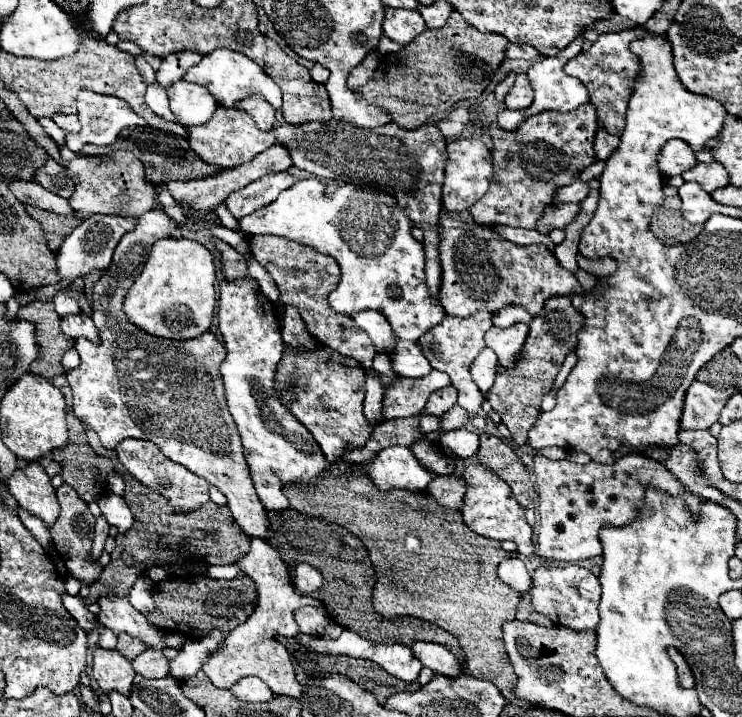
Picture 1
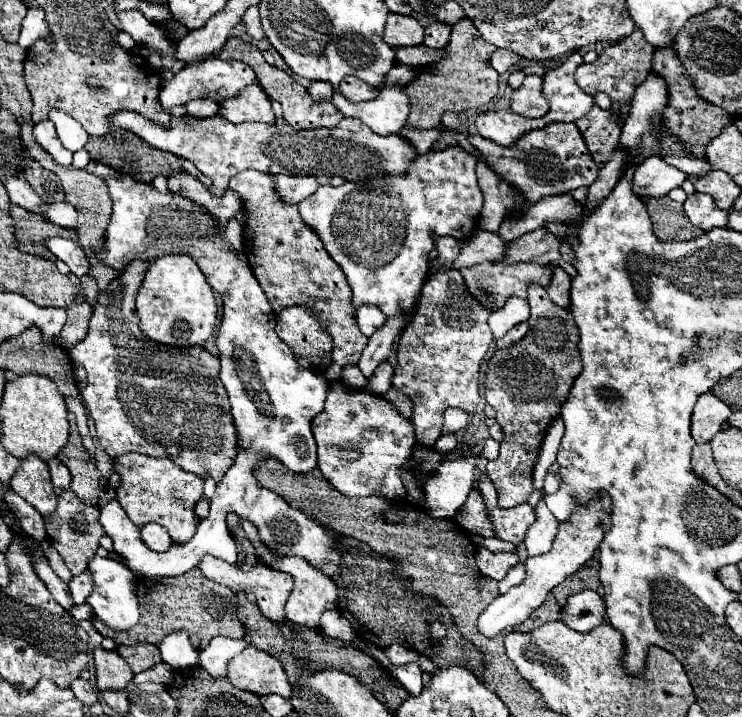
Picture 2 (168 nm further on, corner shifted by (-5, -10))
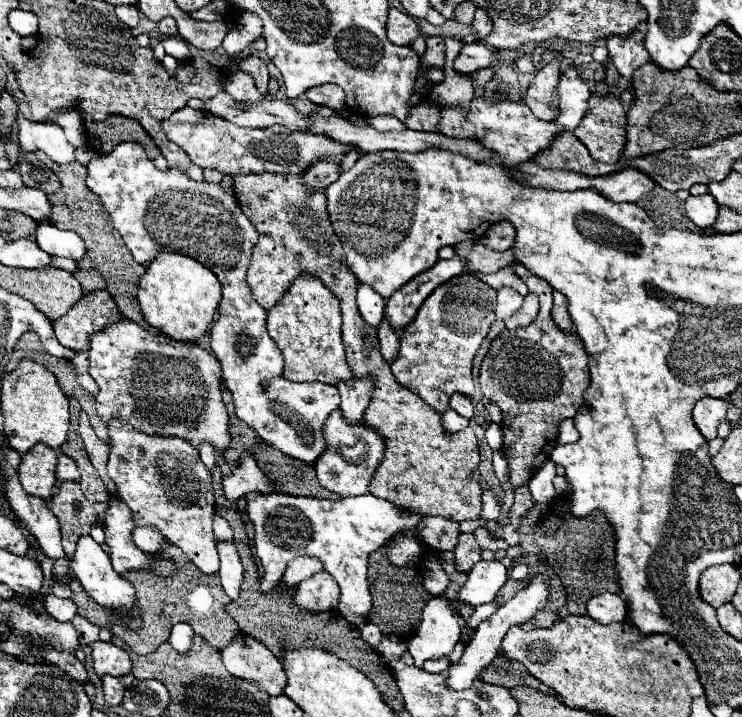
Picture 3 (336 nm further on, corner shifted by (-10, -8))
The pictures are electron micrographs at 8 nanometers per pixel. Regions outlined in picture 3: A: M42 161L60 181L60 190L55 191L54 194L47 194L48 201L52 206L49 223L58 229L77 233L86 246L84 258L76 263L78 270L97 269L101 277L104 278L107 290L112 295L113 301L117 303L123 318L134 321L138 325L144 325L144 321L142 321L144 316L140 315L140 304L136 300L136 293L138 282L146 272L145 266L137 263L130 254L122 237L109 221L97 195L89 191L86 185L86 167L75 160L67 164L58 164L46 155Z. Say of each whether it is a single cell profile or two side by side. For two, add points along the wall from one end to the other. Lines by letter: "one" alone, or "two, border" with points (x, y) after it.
A: one

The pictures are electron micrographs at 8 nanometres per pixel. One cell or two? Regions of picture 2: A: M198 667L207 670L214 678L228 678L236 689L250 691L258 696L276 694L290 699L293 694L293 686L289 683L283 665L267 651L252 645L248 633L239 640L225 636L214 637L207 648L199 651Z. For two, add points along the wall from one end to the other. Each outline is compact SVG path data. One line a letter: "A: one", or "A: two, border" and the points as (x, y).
A: two, border (251, 645), (245, 646), (228, 663), (227, 677)

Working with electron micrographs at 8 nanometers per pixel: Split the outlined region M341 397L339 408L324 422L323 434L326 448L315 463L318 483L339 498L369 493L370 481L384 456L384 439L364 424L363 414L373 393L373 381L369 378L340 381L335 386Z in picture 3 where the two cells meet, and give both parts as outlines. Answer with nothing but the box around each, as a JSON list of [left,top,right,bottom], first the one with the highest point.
[[335,378,373,424],[314,408,384,498]]

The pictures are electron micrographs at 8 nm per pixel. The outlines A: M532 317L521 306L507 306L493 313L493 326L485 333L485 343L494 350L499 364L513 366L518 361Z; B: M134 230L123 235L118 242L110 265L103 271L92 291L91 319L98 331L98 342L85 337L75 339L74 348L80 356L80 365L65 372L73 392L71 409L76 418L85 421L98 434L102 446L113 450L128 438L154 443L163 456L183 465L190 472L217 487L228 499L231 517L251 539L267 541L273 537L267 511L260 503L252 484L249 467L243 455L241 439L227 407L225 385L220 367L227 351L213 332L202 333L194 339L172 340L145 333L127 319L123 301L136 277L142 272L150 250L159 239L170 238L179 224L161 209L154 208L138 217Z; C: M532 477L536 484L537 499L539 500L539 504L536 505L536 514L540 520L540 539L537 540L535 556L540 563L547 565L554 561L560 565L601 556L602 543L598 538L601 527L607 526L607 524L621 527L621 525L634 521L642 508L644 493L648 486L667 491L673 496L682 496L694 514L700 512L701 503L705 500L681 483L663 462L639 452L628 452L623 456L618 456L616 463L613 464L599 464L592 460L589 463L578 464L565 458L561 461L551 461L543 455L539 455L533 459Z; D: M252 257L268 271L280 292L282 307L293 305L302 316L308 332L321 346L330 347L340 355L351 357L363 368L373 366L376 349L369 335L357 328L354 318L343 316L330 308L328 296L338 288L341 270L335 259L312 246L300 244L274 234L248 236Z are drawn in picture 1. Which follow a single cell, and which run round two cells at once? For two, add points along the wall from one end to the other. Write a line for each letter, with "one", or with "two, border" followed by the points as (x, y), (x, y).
A: two, border (528, 324), (525, 321), (515, 321), (506, 327), (493, 326)
B: one
C: one
D: one

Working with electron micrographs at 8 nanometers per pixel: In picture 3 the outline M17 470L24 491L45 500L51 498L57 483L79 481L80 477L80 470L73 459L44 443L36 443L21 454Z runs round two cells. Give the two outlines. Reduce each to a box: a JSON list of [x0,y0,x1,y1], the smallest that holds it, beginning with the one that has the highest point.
[[17,443,60,500],[56,454,80,482]]

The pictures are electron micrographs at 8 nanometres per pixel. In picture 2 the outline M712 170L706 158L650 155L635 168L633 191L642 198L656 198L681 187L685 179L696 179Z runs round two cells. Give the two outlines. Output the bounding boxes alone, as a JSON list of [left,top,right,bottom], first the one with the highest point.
[[632,155,689,198],[664,156,712,179]]

